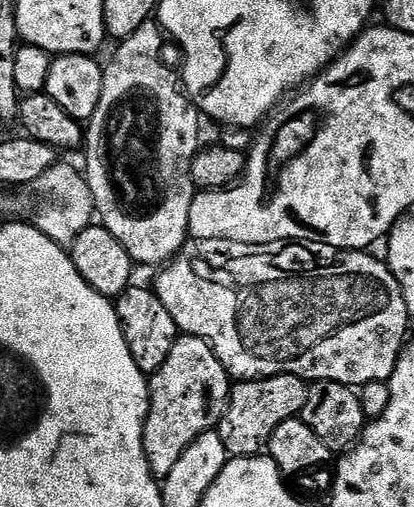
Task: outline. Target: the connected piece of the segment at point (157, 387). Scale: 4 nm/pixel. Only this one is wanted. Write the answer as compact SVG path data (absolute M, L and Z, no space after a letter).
M187 334L177 338L167 361L163 361L163 365L149 379L149 412L145 418L143 449L147 453L147 465L154 479L166 479L185 450L203 433L214 430L220 424L225 416L225 406L229 403L230 390L229 375L205 339Z

